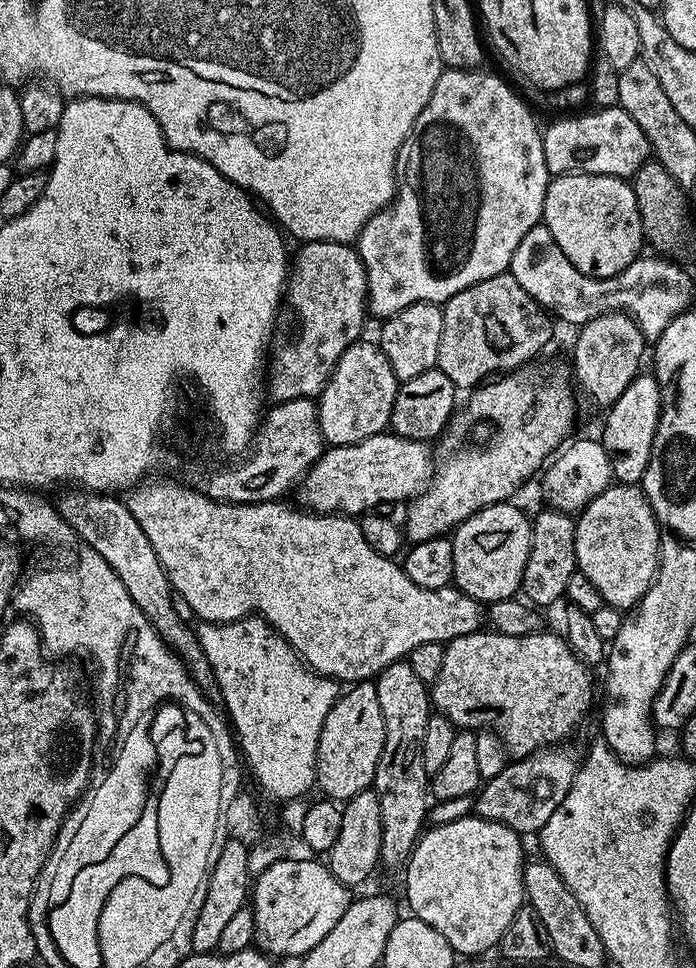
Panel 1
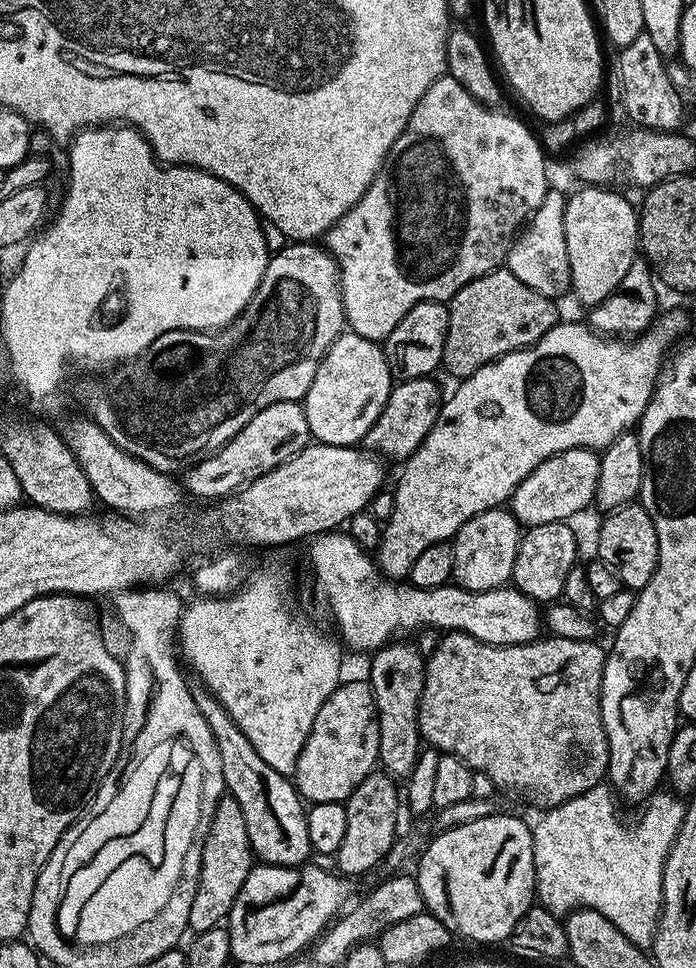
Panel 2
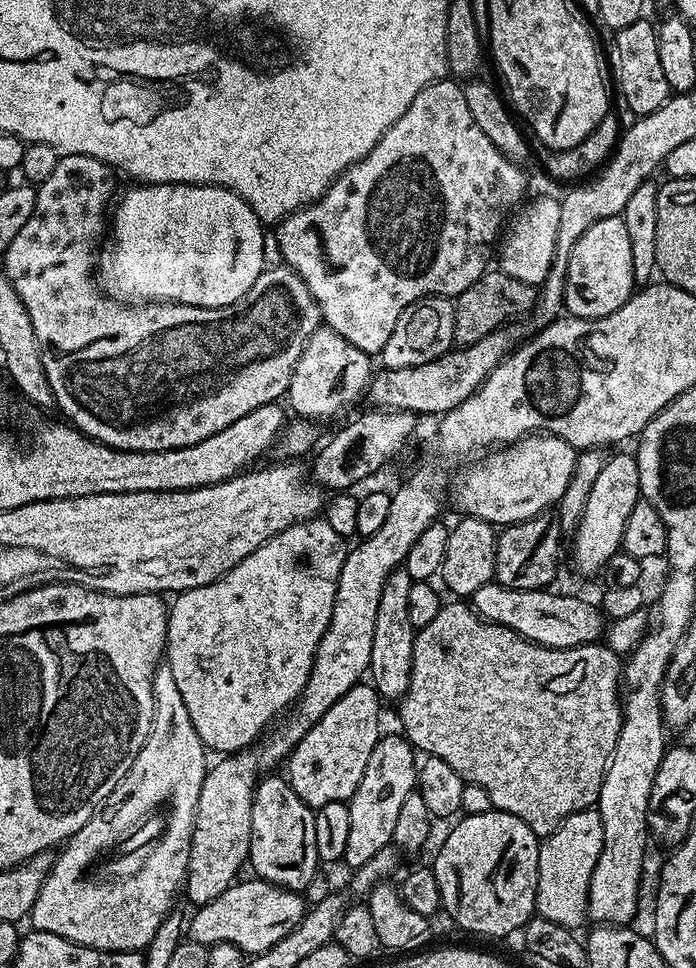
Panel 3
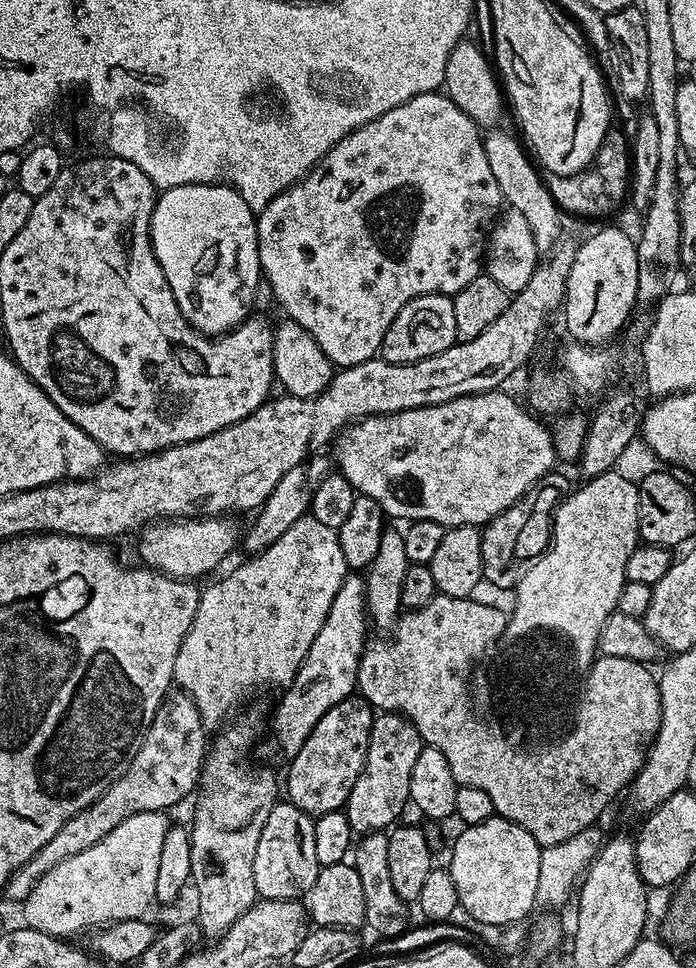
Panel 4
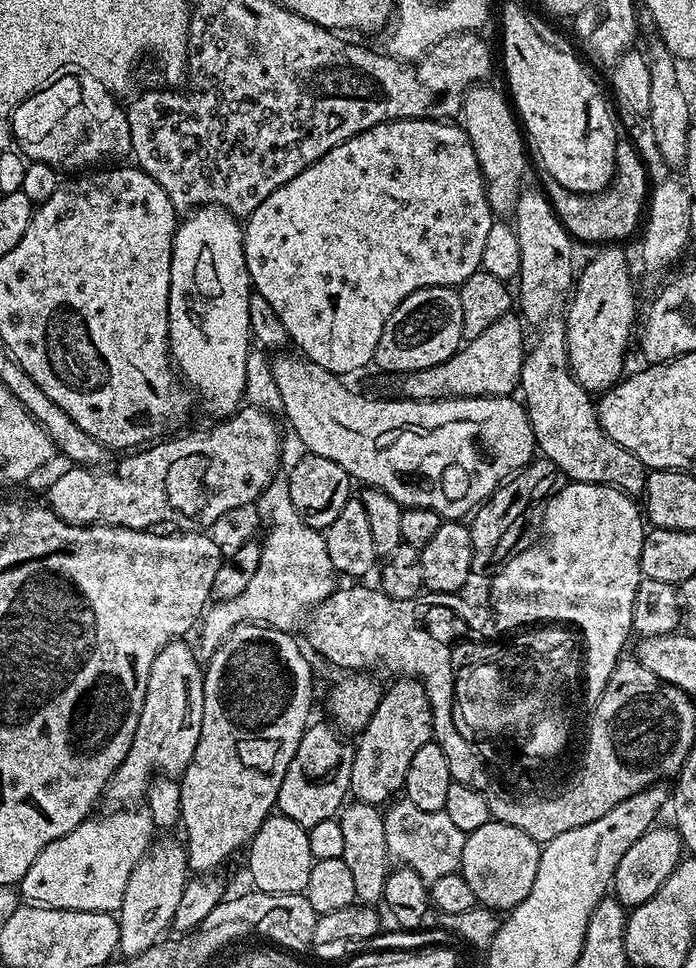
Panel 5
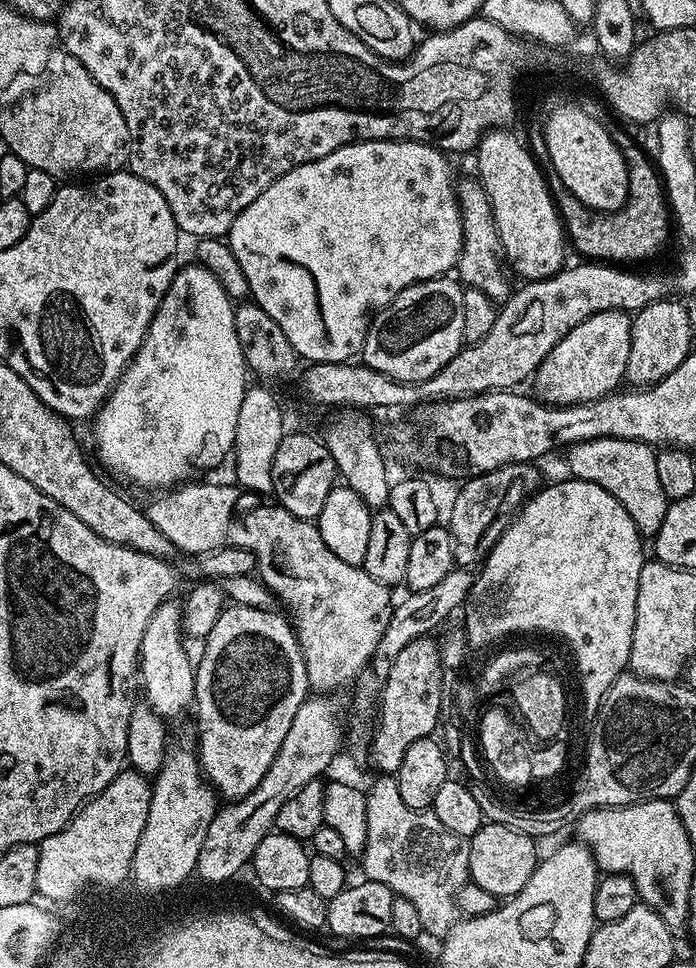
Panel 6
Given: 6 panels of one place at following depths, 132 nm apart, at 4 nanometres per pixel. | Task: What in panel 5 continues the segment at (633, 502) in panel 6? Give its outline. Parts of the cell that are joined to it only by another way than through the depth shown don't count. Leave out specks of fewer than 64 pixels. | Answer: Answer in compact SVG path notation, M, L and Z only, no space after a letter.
M525 187L520 193L518 202L514 209L514 227L516 233L518 234L518 250L520 251L520 275L518 277L518 285L520 284L520 292L518 288L518 304L524 307L523 319L527 321L530 325L532 323L532 328L536 333L531 333L530 347L525 351L524 354L524 365L522 366L522 374L520 375L520 383L518 385L519 391L522 393L524 391L524 396L522 395L523 403L528 409L528 417L530 418L530 426L534 430L534 438L536 439L536 446L539 455L545 460L554 462L554 466L558 466L558 470L564 472L565 477L569 481L578 484L608 484L612 488L619 488L622 492L627 492L629 496L636 498L643 493L644 482L646 479L646 469L644 463L638 458L634 458L634 454L630 450L626 450L622 446L618 446L618 442L614 442L614 438L610 438L600 429L600 420L596 417L596 404L594 403L593 397L588 393L588 391L580 385L580 383L572 376L572 367L568 361L568 326L566 323L565 308L566 308L566 296L564 300L564 292L571 293L574 288L574 268L572 272L572 247L574 247L574 241L568 232L564 229L564 223L562 223L556 216L556 212L552 208L551 202L548 200L547 196L544 195L543 191L539 187L528 188Z

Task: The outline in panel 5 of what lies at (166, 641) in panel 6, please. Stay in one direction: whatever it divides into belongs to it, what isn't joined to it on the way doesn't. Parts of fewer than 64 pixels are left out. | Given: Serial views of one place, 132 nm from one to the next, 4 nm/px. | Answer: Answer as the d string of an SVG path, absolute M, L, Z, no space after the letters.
M177 638L175 640L171 640L170 643L168 643L168 645L160 651L160 653L158 654L158 658L154 658L154 666L150 666L150 678L146 682L146 694L144 695L144 701L142 702L142 714L138 718L138 730L134 730L134 742L130 742L130 750L126 754L126 758L122 758L122 766L118 766L118 770L108 780L108 785L106 785L104 788L103 799L105 801L109 800L109 802L112 803L112 806L119 806L121 809L128 810L131 809L133 806L139 805L136 803L138 802L141 803L141 801L145 799L145 796L148 793L148 785L152 783L153 777L155 777L157 774L163 774L165 776L173 777L173 778L183 777L184 771L186 770L186 766L190 766L190 758L194 758L194 750L198 746L198 734L202 734L202 702L204 701L204 668L202 667L201 661L200 664L198 661L196 661L197 653L194 651L194 648L193 648L194 653L192 653L192 648L190 645L187 644L188 642L189 641L184 638Z

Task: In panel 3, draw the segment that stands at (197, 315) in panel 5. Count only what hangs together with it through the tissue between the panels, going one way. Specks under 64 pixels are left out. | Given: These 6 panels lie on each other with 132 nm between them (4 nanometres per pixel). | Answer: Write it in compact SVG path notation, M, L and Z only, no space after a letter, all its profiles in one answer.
M137 183L132 187L136 188L115 201L110 216L110 232L116 235L116 245L112 248L114 279L121 280L134 295L144 296L140 298L167 298L174 304L199 308L230 306L254 286L266 267L266 228L237 192L217 188L215 184Z

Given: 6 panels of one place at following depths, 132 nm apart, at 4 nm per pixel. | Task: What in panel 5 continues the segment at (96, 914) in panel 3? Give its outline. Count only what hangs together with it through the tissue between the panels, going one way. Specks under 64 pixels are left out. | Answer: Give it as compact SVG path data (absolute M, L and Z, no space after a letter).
M112 810L108 817L83 820L70 834L50 842L20 879L19 895L32 906L119 913L126 882L150 843L136 833L146 824L145 813L136 811Z

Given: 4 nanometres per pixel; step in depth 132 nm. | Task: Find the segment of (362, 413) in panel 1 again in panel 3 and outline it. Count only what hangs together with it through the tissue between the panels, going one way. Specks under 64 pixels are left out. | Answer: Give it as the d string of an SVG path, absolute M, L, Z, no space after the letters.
M322 326L314 330L298 358L298 366L294 366L286 393L287 407L292 407L297 417L313 422L342 415L347 408L365 399L374 375L372 360L369 353L358 350L358 346L350 346L350 342L332 328Z

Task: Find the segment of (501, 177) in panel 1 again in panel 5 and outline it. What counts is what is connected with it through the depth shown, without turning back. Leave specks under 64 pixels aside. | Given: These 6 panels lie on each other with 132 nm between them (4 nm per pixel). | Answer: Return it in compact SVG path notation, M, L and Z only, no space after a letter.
M388 120L385 124L374 126L370 130L366 130L362 134L358 134L354 138L350 138L346 142L342 142L338 146L334 146L322 158L318 158L318 162L314 162L306 170L302 170L302 174L298 174L294 178L290 178L290 182L286 182L278 190L274 190L274 194L270 194L270 198L266 198L266 202L258 205L251 214L246 218L243 225L244 233L244 257L246 258L246 266L248 267L248 277L252 279L253 289L262 297L266 298L266 302L270 302L270 306L274 306L274 314L278 314L278 318L282 322L282 326L286 326L289 341L294 345L297 344L299 351L303 353L307 359L313 360L318 366L322 366L326 370L337 374L345 374L344 372L356 372L359 368L364 368L367 364L371 365L376 358L378 350L378 338L382 338L382 330L386 326L386 322L390 318L390 314L394 314L394 310L398 310L398 306L402 306L402 302L406 298L410 298L410 294L414 294L423 288L451 288L458 286L466 278L470 278L470 274L481 271L482 268L482 250L486 246L486 238L490 235L490 226L494 223L494 213L490 202L488 201L488 188L484 184L484 175L478 166L478 158L474 154L474 146L472 140L468 137L463 127L456 122L445 122L443 120Z

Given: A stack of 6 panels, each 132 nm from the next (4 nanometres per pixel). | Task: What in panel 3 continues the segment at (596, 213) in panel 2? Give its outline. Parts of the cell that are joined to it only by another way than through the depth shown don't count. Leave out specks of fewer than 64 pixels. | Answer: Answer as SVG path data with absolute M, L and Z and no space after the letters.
M620 216L594 222L594 226L590 226L578 242L574 242L574 250L570 250L570 262L564 279L563 311L583 320L606 318L606 314L614 314L614 310L631 298L636 287L626 222Z

